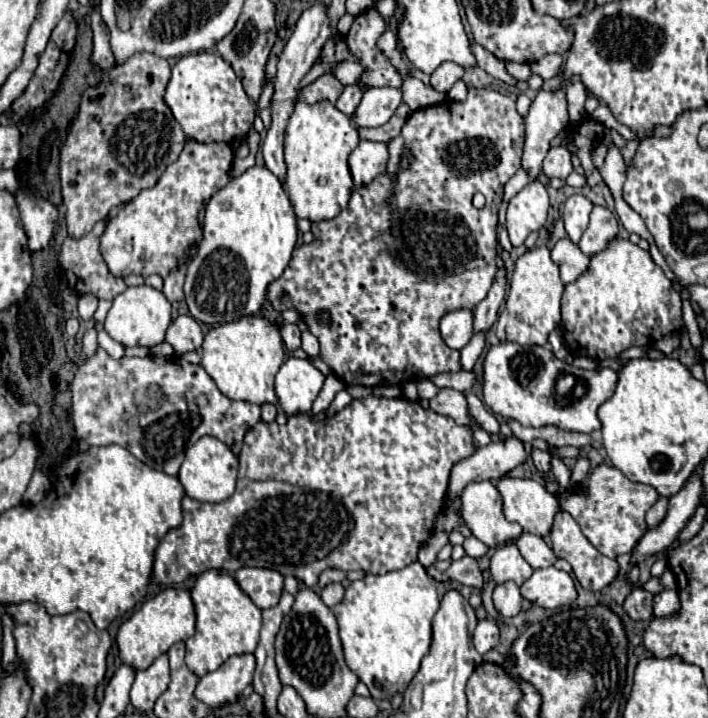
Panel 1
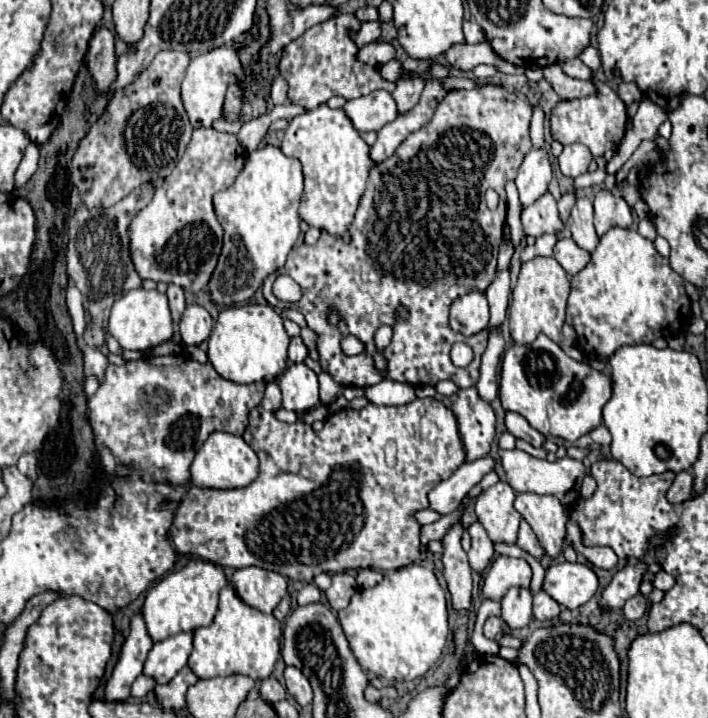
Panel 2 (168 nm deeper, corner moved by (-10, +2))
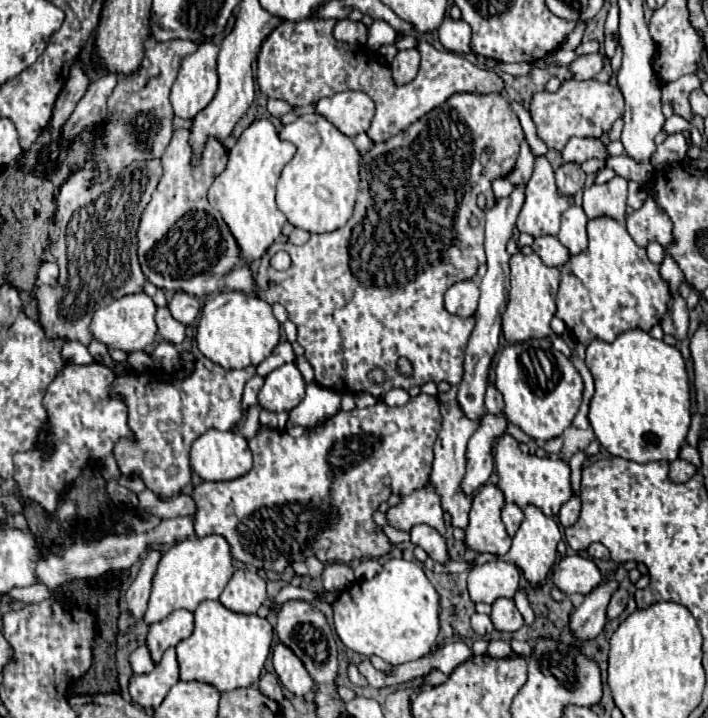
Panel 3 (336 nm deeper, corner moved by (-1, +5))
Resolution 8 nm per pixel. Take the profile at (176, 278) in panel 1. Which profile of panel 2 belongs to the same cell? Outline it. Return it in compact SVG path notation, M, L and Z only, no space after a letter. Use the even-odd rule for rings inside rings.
M169 285L167 299L169 299L169 309L171 309L173 323L179 323L183 311L185 311L185 293L183 293L183 289L179 285Z

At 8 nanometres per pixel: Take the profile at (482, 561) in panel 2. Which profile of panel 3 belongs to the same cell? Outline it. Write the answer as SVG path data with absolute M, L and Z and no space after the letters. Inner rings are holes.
M452 386L448 392L438 394L440 412L442 412L442 430L440 430L440 434L436 438L436 444L434 444L434 468L432 468L428 484L434 486L438 490L438 494L442 496L442 508L446 512L450 512L452 526L466 530L472 498L462 494L458 490L458 486L460 486L460 480L462 480L462 474L464 474L464 468L466 468L466 446L468 446L470 436L480 428L480 418L472 420L462 412L460 404L456 402L456 392L458 392L456 386Z

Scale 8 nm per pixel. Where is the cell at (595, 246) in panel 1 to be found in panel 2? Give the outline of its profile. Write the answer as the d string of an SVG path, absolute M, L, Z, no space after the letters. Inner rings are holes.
M599 189L595 193L595 229L597 235L607 233L611 227L631 227L631 207L623 197L613 195L607 189Z

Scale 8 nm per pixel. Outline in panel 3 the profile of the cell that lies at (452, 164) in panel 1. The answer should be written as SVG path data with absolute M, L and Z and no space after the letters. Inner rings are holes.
M456 92L452 94L446 102L442 102L440 106L436 106L434 110L430 110L426 116L422 116L418 122L414 122L412 126L408 126L406 130L398 132L396 136L388 138L386 142L374 144L374 148L362 156L360 160L360 192L358 192L358 200L356 200L356 208L352 218L348 220L348 224L336 232L330 234L312 234L310 240L302 246L294 246L290 242L276 242L274 246L270 246L270 250L262 256L260 260L260 268L256 274L256 284L258 284L258 296L268 302L280 302L286 310L290 320L296 324L298 328L298 344L306 350L304 356L306 360L312 364L314 374L316 374L316 382L320 386L330 386L330 390L338 390L342 392L350 392L350 394L358 394L358 392L370 392L374 396L382 396L386 394L390 388L412 388L412 386L424 386L426 382L448 382L452 386L460 384L462 374L464 374L464 352L466 352L466 342L474 330L474 322L462 322L460 318L454 318L452 314L448 314L444 310L444 292L460 282L460 280L472 280L478 272L478 266L486 260L484 254L484 210L480 210L476 206L476 196L480 192L486 194L486 208L492 208L496 198L492 194L492 180L500 178L500 176L508 176L516 164L518 158L518 150L520 150L520 142L524 140L524 132L522 126L518 122L518 116L510 110L508 100L502 94L472 94L472 92ZM284 250L290 254L292 258L292 266L284 272L278 272L270 266L270 258L278 252ZM274 280L276 286L272 288L268 282ZM398 358L408 358L412 364L412 374L404 376L398 370ZM374 368L382 368L384 370L384 382L372 382L368 378L368 374Z

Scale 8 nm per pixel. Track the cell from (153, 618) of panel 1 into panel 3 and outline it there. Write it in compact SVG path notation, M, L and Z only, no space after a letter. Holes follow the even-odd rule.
M222 536L188 538L184 542L174 544L158 562L144 622L150 626L166 620L172 612L180 608L194 612L202 600L216 600L222 594L232 572L234 566L232 566L230 546Z

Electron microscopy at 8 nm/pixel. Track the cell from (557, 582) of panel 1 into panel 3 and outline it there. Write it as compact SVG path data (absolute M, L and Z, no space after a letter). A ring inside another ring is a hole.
M574 554L574 556L564 556L558 564L554 564L552 582L566 596L588 594L602 582L602 576L598 566L590 558Z

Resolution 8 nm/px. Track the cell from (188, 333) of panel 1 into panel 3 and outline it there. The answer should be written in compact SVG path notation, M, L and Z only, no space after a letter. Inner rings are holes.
M176 292L172 302L168 302L168 308L170 308L172 316L184 326L192 326L196 322L198 312L200 312L198 300L186 292Z

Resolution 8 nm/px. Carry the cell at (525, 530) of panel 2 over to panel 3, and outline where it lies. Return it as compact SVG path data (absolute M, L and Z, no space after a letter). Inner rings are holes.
M506 504L504 510L502 510L502 522L506 526L508 536L514 538L514 534L520 528L520 522L522 522L522 510L516 504Z

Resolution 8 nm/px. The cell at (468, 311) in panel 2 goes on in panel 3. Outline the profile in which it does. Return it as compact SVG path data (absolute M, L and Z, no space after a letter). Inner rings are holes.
M456 282L444 294L444 308L454 316L470 318L478 308L478 298L480 292L476 282Z

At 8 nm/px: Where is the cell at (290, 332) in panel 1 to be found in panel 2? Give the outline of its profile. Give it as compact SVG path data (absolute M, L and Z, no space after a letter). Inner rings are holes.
M293 337L293 339L291 339L287 357L289 357L289 361L293 361L293 363L303 363L303 361L307 359L307 347L303 345L301 337Z

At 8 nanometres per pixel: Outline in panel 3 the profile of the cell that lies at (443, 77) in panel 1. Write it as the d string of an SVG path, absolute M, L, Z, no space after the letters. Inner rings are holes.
M448 16L446 22L442 22L442 26L438 28L438 34L440 34L442 46L444 46L448 52L462 54L462 56L472 54L472 46L470 46L472 32L470 32L470 26L468 26L464 20L454 22L454 20Z

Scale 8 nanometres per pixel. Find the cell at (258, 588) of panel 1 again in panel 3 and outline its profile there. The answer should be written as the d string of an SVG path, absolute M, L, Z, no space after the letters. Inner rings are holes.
M246 568L236 570L220 594L220 602L228 610L242 614L256 614L266 598L266 580L258 572Z

